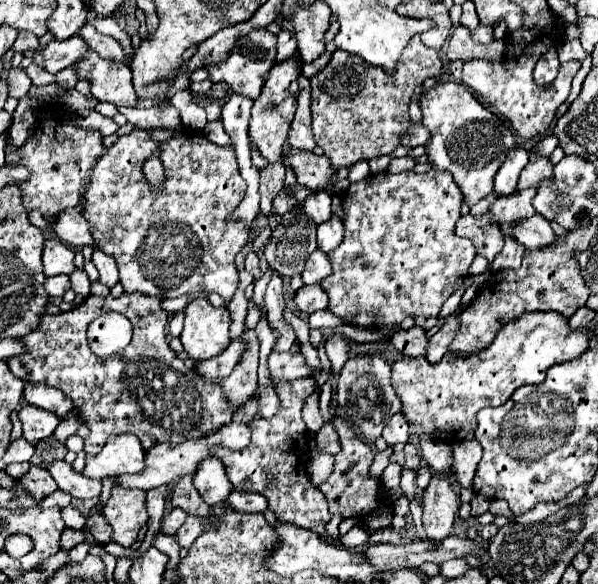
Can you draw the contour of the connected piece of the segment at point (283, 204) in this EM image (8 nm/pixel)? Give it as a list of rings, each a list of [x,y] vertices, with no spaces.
[[[281,191],[275,201],[273,201],[273,213],[277,213],[277,217],[281,217],[287,209],[297,207],[297,201],[291,195],[285,195],[285,191]]]

